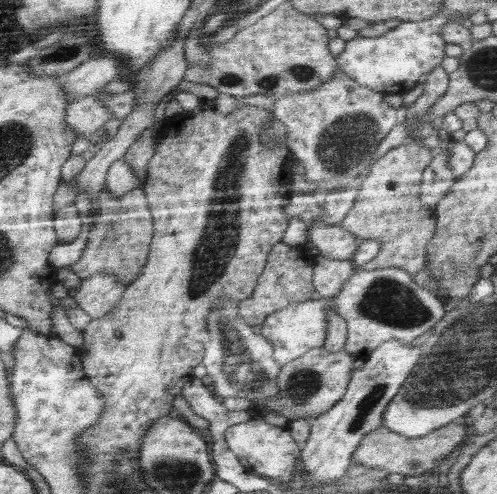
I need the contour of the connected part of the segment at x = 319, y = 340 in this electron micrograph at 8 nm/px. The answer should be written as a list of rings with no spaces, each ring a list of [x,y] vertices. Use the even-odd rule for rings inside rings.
[[[310,299],[270,314],[262,323],[260,334],[274,346],[274,358],[281,366],[296,361],[310,349],[324,345],[326,337],[326,310],[330,308],[330,299]]]

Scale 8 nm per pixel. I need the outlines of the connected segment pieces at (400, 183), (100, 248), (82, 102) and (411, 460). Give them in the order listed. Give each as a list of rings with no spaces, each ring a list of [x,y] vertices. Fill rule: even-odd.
[[[409,140],[407,144],[392,148],[392,150],[380,157],[378,161],[373,162],[372,168],[363,177],[363,182],[358,188],[353,206],[340,223],[342,230],[348,230],[360,242],[378,240],[381,244],[378,254],[370,262],[364,263],[361,267],[362,270],[371,271],[396,267],[408,271],[411,276],[423,270],[429,242],[437,230],[437,219],[435,218],[436,213],[425,208],[421,201],[421,185],[424,182],[425,170],[438,153],[438,150],[428,151],[421,143]]]
[[[106,187],[98,196],[101,210],[100,221],[104,226],[99,227],[102,235],[92,230],[80,259],[70,265],[70,270],[82,280],[94,273],[114,273],[125,286],[134,283],[145,268],[149,258],[150,243],[153,238],[152,211],[142,188],[133,189],[120,197],[114,197]],[[106,246],[106,252],[104,252]]]
[[[103,88],[71,102],[66,108],[66,125],[77,132],[78,137],[90,140],[91,135],[112,118],[112,111],[106,107],[102,100],[104,96],[111,96],[112,92],[104,91]]]
[[[470,418],[463,422],[454,422],[450,425],[441,426],[440,429],[433,430],[432,433],[422,435],[421,437],[406,437],[392,431],[384,426],[372,430],[361,446],[354,452],[352,463],[360,463],[367,469],[382,469],[384,472],[404,474],[404,476],[418,476],[423,472],[433,471],[438,468],[438,458],[440,462],[454,452],[454,448],[460,446],[468,432],[468,422],[474,423]]]

